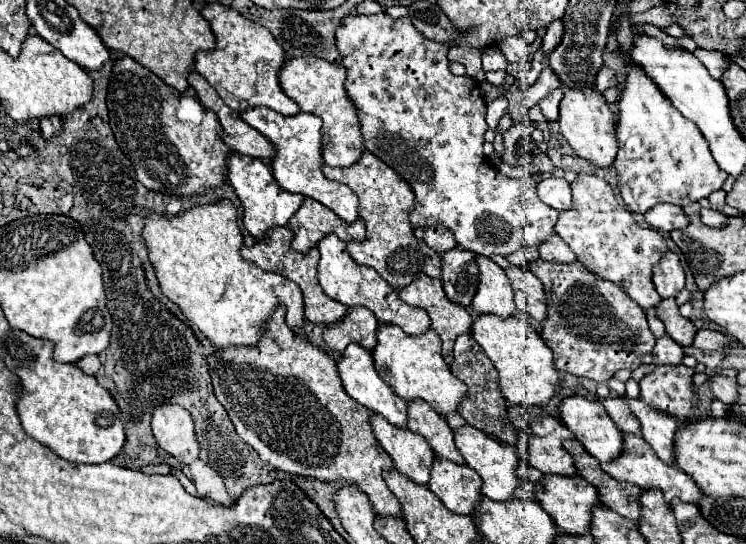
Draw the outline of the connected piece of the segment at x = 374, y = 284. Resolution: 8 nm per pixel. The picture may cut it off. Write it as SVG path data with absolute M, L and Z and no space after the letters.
M328 234L324 240L320 240L318 250L320 250L318 280L330 298L334 298L336 302L340 302L348 308L364 306L376 314L380 324L400 326L406 334L422 334L422 332L430 330L430 316L422 308L414 308L414 306L408 306L406 302L398 300L398 292L394 292L394 288L390 284L386 284L386 280L382 280L374 268L358 266L350 258L350 254L346 250L346 242L342 242L338 236Z

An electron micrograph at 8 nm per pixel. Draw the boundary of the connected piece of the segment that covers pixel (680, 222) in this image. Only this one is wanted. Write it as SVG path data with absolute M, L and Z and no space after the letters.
M656 204L650 212L644 214L644 218L652 228L666 230L666 232L682 230L690 222L686 220L686 214L682 212L682 208L676 204Z

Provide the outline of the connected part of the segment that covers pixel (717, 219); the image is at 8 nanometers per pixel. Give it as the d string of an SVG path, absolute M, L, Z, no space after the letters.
M702 208L700 216L702 216L702 222L706 226L712 226L712 228L724 228L726 220L728 220L728 216L724 212L718 212L718 210L712 210L712 208Z

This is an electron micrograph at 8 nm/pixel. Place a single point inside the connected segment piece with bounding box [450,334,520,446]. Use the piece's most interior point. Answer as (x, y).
(484, 407)

